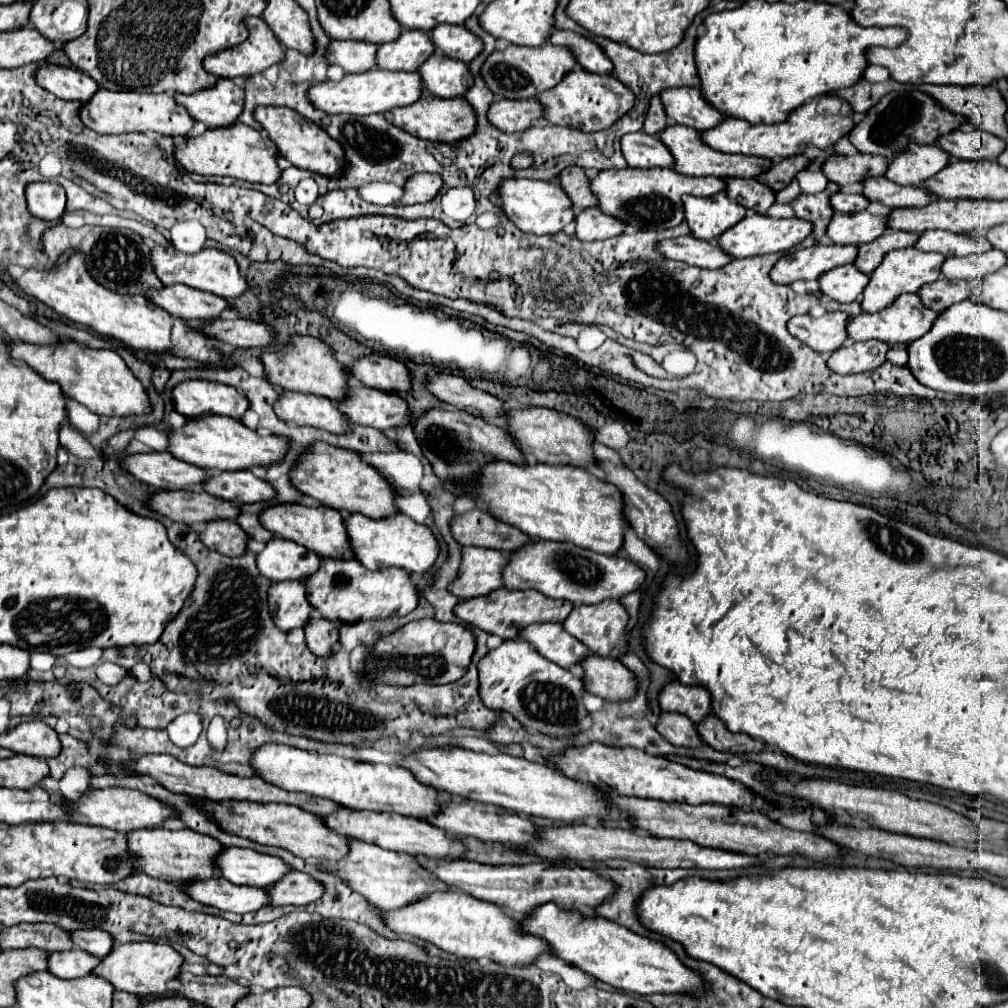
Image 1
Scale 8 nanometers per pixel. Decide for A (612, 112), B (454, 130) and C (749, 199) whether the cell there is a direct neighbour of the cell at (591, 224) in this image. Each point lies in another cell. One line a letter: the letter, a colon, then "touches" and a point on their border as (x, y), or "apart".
A: apart
B: apart
C: apart

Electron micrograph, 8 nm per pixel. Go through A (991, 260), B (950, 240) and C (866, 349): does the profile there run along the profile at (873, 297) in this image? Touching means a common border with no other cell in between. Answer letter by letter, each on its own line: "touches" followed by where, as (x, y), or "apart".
A: touches (941, 267)
B: touches (929, 251)
C: apart

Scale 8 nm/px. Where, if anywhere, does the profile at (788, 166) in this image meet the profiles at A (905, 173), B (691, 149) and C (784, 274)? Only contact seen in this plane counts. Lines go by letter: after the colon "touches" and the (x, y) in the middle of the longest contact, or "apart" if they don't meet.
A: apart
B: touches (765, 171)
C: apart

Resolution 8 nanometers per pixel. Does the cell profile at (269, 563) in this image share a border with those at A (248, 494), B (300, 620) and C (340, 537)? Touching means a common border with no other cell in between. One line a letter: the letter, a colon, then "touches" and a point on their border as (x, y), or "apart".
A: apart
B: touches (287, 580)
C: touches (300, 544)

